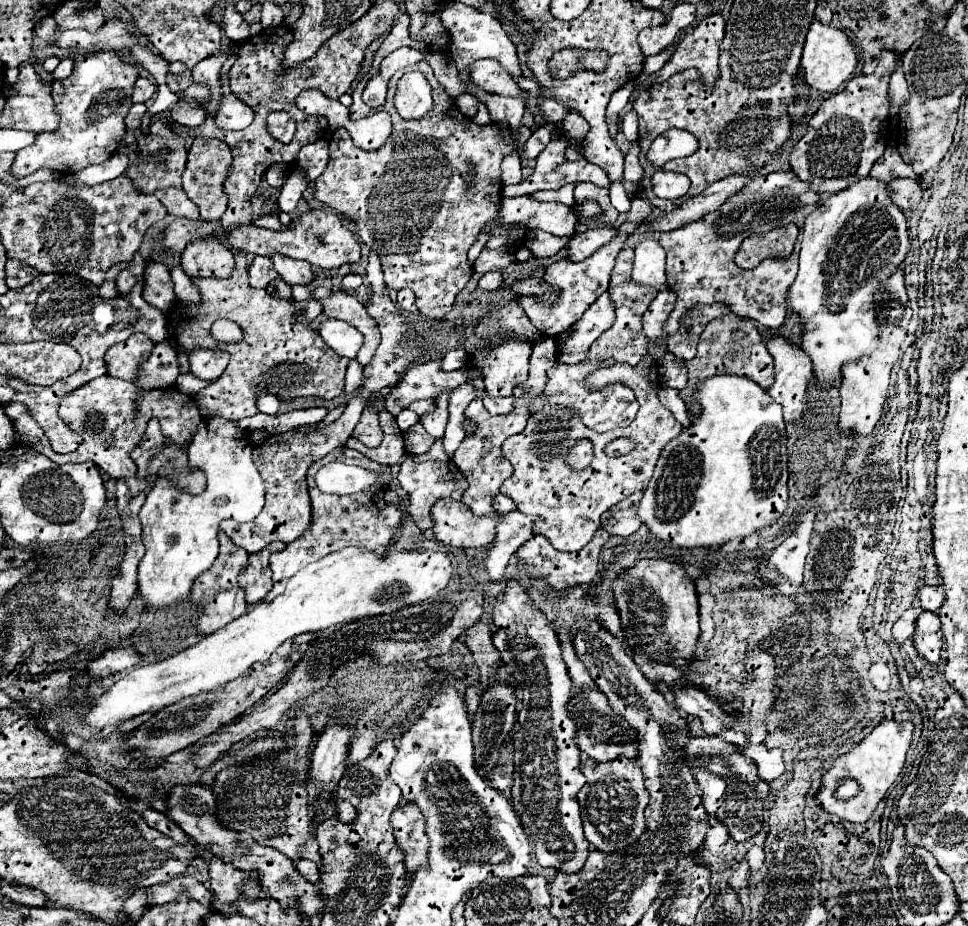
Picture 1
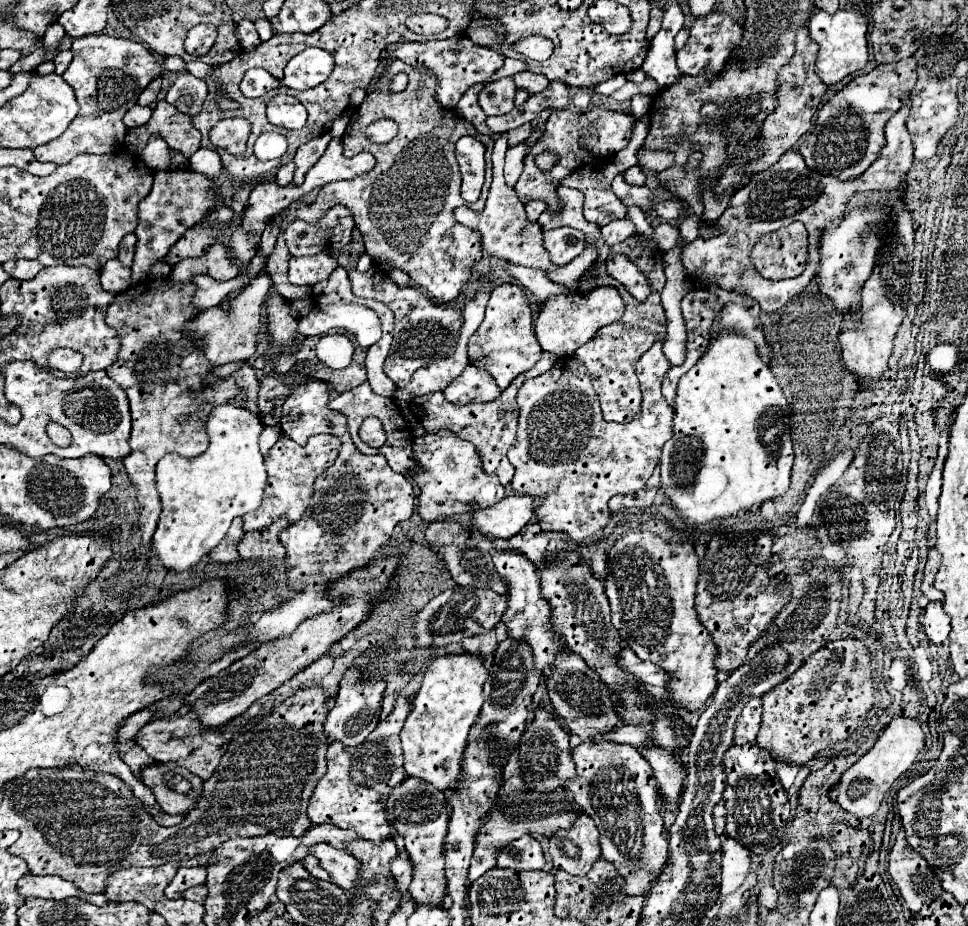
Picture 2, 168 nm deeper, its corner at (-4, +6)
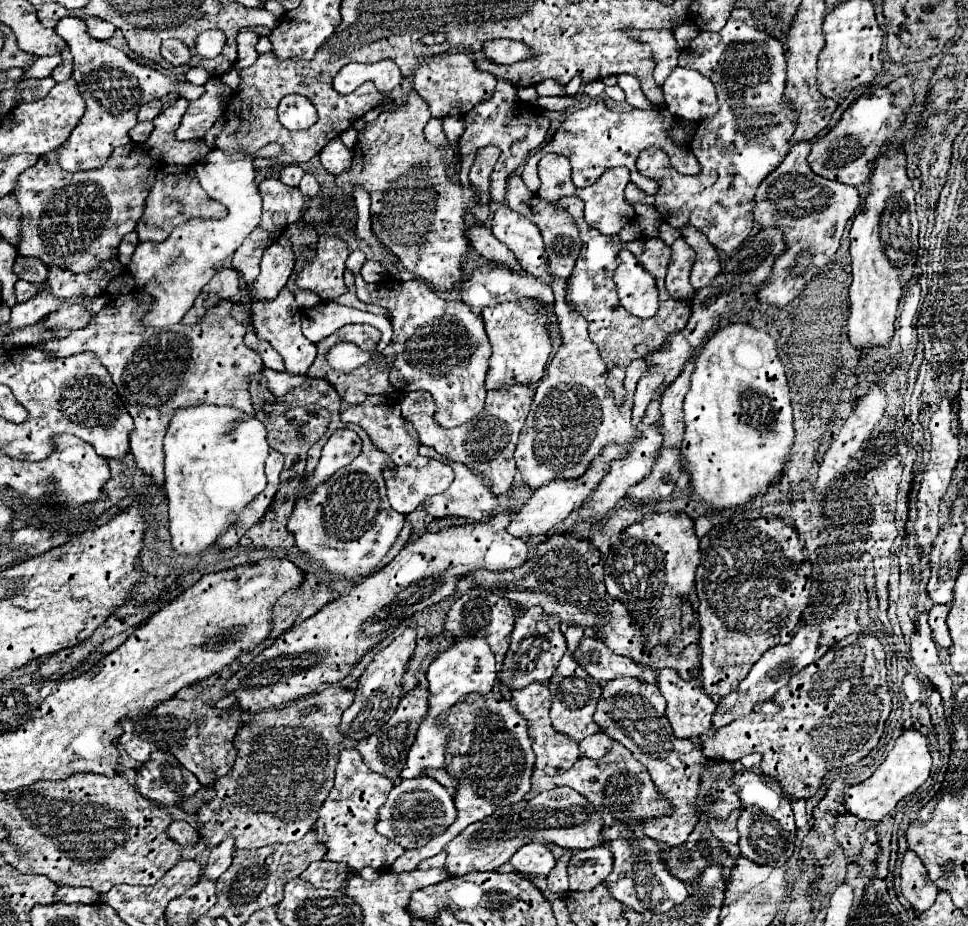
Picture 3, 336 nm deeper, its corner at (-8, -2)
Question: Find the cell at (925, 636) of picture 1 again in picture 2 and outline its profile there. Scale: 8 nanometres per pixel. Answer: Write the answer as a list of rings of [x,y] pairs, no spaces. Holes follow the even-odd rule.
[[[930,602],[924,608],[922,626],[932,644],[944,644],[950,634],[950,616],[942,610],[940,602]]]

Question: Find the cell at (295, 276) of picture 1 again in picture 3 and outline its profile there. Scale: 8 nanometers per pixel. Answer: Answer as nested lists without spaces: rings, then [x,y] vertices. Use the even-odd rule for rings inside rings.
[[[328,232],[320,234],[316,258],[298,276],[298,286],[316,292],[322,300],[336,300],[346,292],[342,274],[348,254],[348,246],[342,238]]]

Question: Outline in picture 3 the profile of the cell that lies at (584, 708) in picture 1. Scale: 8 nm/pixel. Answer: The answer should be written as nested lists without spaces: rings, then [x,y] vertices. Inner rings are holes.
[[[568,626],[566,632],[564,632],[564,636],[566,636],[566,642],[568,642],[568,652],[564,654],[564,658],[560,660],[560,664],[558,664],[558,668],[556,668],[554,676],[552,676],[552,680],[548,682],[548,688],[550,688],[550,692],[552,692],[550,720],[552,720],[552,726],[554,726],[556,732],[566,734],[566,736],[568,736],[570,740],[574,740],[574,742],[580,742],[580,740],[584,740],[586,736],[600,732],[600,728],[596,726],[596,722],[594,722],[592,716],[594,716],[596,702],[598,702],[598,698],[600,698],[602,688],[600,688],[600,682],[598,682],[598,680],[592,680],[592,678],[584,672],[584,668],[578,666],[578,662],[576,662],[574,656],[572,656],[572,652],[574,652],[576,646],[578,646],[578,640],[584,636],[584,628]]]

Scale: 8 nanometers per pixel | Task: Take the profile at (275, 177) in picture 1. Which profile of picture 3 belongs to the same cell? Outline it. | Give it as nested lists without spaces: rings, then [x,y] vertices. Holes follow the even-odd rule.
[[[284,166],[284,168],[280,168],[280,180],[286,186],[298,186],[302,176],[304,176],[304,170],[300,166]]]

